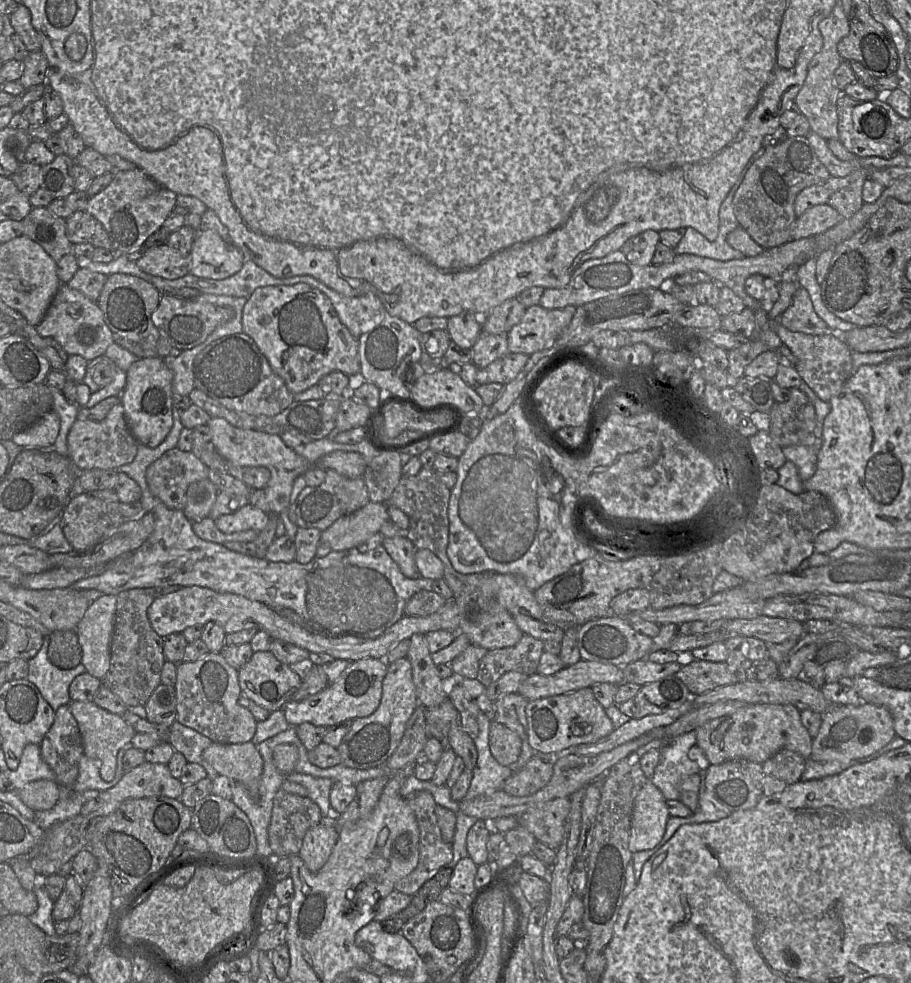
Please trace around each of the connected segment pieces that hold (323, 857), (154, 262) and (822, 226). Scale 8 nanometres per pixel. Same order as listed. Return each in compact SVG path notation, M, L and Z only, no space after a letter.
M323 817L319 824L306 832L298 855L310 872L316 873L325 865L337 840L336 827L325 823Z
M164 244L148 249L136 264L147 274L175 280L190 273L190 254Z
M826 204L807 209L794 223L793 239L815 237L841 223L844 217L833 207Z

